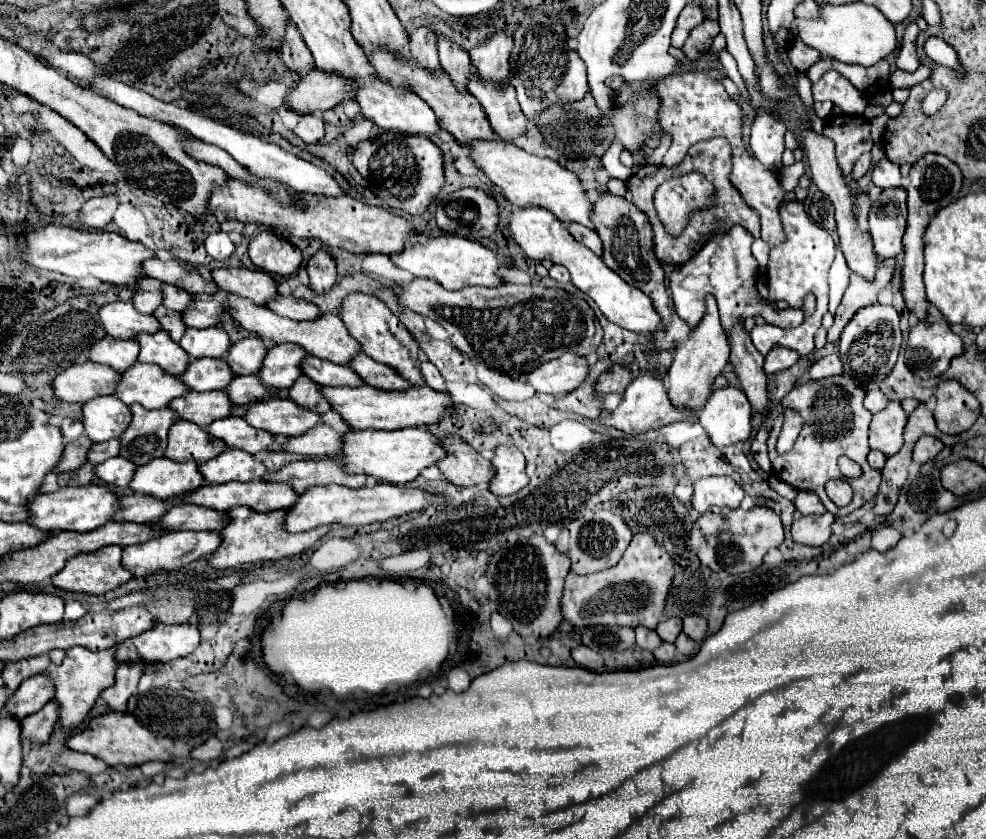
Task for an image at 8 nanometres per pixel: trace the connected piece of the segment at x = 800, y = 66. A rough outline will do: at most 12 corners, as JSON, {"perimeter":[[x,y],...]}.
{"perimeter":[[792,39],[786,47],[790,65],[796,71],[812,67],[820,53],[808,49],[800,39]]}

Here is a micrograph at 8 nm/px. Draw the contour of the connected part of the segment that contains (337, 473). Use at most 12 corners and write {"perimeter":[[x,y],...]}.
{"perimeter":[[298,459],[264,477],[288,483],[298,495],[308,485],[338,483],[358,489],[366,475],[346,473],[334,459]]}

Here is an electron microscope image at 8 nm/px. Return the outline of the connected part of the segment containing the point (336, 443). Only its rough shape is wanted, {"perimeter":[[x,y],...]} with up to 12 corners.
{"perimeter":[[336,411],[280,451],[302,457],[338,453],[350,431]]}

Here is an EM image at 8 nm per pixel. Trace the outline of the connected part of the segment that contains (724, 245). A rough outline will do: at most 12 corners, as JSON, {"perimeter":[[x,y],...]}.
{"perimeter":[[714,235],[670,273],[694,329],[714,295],[724,331],[746,317],[790,329],[800,309],[756,303],[752,235]]}

